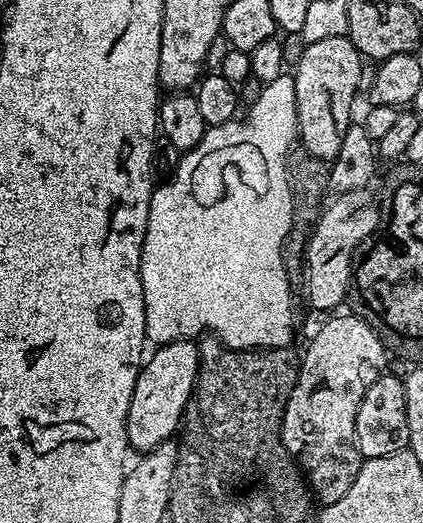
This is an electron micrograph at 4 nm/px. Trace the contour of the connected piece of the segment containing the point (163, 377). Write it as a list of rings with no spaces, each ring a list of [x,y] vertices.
[[[183,339],[159,345],[153,350],[155,353],[151,357],[149,354],[139,368],[126,420],[126,434],[131,450],[138,449],[139,454],[149,453],[179,432],[182,414],[186,412],[186,404],[198,378],[200,349],[194,344],[193,340]]]

